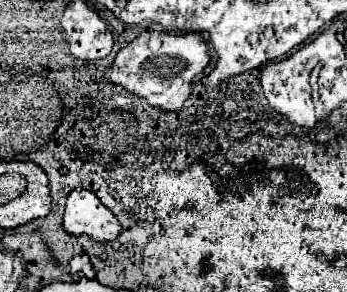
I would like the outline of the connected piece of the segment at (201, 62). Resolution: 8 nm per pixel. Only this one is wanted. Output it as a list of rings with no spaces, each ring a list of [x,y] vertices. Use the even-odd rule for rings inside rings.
[[[145,29],[127,47],[119,49],[109,69],[101,65],[87,85],[93,85],[97,93],[109,93],[109,95],[125,95],[127,90],[147,99],[153,107],[159,107],[161,111],[179,111],[185,99],[191,95],[193,81],[201,83],[201,79],[215,68],[217,59],[211,43],[207,51],[207,43],[199,33],[169,35],[163,31]]]

